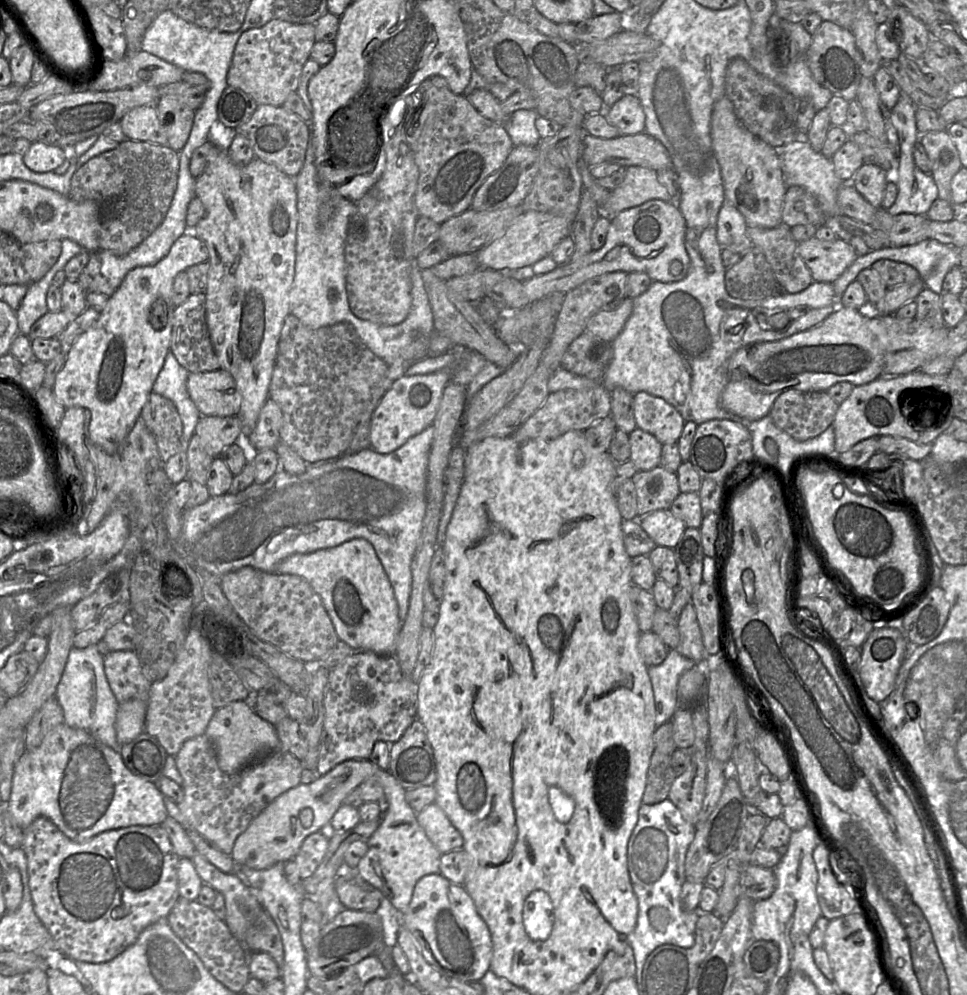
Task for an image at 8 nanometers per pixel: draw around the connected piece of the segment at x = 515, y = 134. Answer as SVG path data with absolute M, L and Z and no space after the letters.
M519 109L514 111L508 121L502 125L508 132L514 146L538 146L542 140L536 128L538 118L535 109Z

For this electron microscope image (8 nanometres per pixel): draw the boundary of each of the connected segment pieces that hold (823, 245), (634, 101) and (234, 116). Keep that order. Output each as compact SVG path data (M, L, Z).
M812 237L798 243L797 248L815 282L835 282L858 257L841 238L824 241Z
M626 92L613 106L606 109L606 116L620 135L635 135L645 131L645 113L635 92Z
M226 87L217 106L218 119L226 127L236 129L254 114L258 104L241 89Z

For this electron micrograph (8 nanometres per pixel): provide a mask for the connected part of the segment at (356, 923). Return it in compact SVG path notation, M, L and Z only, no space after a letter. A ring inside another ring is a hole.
M345 909L325 922L314 945L306 951L309 975L329 979L373 955L383 945L383 924L376 912Z

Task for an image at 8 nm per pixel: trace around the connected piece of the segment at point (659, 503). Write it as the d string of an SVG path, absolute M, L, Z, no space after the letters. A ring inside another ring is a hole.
M660 465L651 470L638 470L632 481L637 495L638 517L655 510L669 509L680 494L677 474Z

